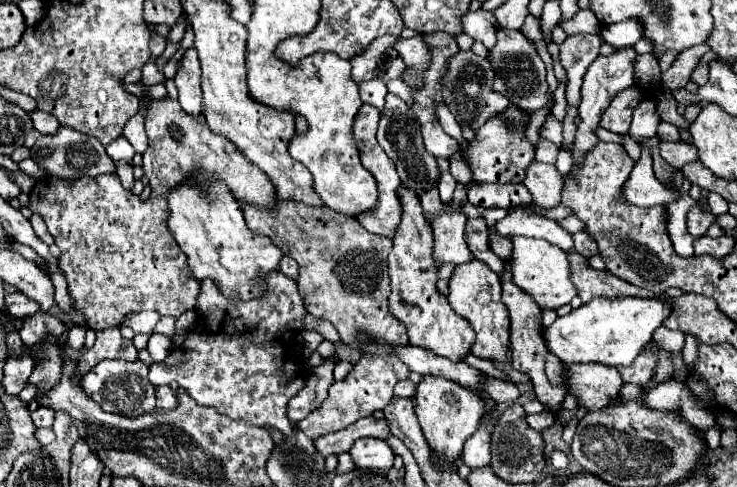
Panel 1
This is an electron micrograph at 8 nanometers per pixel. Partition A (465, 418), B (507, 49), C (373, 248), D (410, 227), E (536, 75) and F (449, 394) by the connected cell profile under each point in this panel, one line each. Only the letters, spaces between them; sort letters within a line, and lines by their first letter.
A F
B E
C
D

